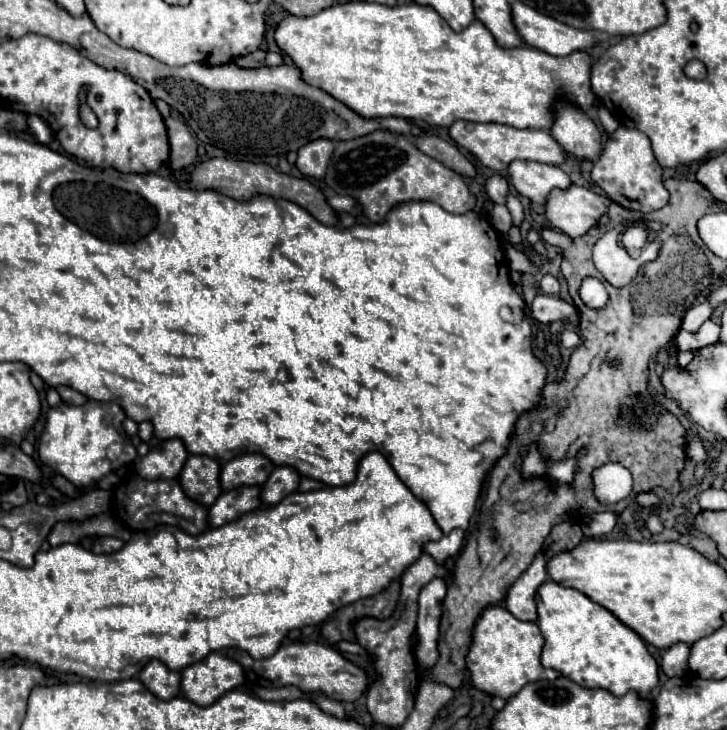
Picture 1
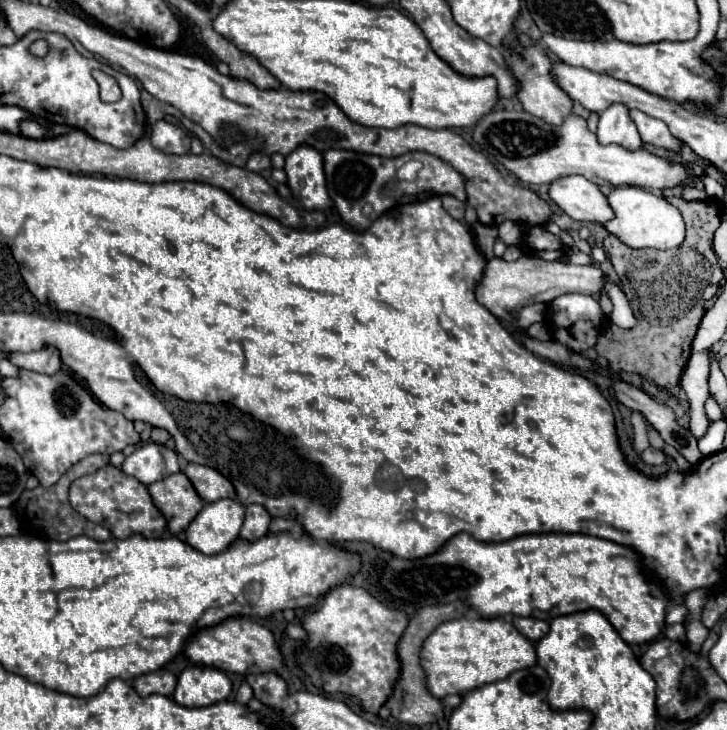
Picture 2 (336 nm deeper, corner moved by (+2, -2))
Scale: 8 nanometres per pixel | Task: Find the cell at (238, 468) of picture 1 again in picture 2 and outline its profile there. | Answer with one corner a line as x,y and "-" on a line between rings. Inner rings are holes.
187,463
183,467
183,473
189,477
193,487
197,489
197,495
207,503
223,497
229,497
229,499
237,497
233,485
225,477
221,477
221,473
217,473
215,469
209,469
197,463

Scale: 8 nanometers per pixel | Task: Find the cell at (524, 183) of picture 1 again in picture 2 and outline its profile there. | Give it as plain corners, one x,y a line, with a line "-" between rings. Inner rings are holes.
581,175
553,181
549,187
549,197
577,221
607,223
615,217
601,189

